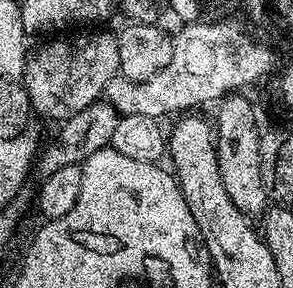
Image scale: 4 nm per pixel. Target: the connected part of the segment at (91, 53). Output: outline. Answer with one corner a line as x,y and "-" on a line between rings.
93,33
75,39
49,41
28,54
21,81
28,93
30,108
47,118
62,121
75,116
105,92
108,81
119,72
118,38

